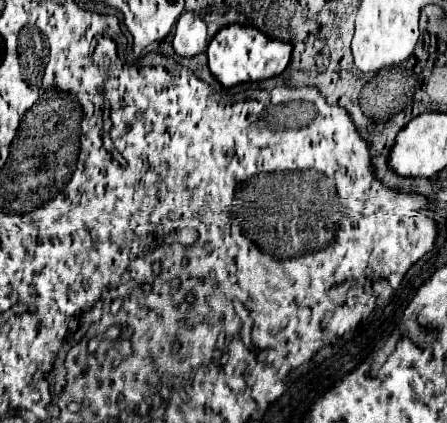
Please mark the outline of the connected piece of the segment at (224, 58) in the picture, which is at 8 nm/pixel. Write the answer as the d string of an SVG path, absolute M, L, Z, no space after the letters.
M231 24L221 28L207 46L209 70L223 86L235 86L243 82L257 82L279 76L291 62L293 46L283 40L271 40L253 26Z

